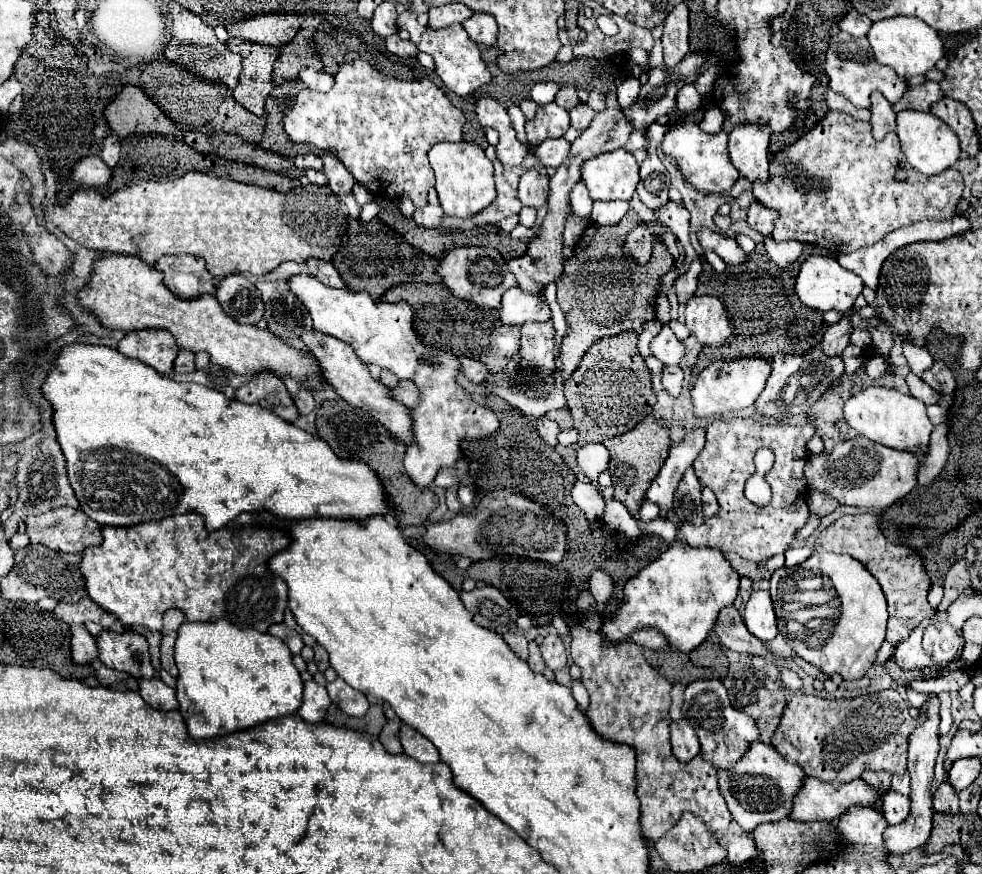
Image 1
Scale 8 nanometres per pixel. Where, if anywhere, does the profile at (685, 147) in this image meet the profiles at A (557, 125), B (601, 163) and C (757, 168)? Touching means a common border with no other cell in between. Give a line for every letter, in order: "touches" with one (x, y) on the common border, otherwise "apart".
A: apart
B: apart
C: touches (730, 158)

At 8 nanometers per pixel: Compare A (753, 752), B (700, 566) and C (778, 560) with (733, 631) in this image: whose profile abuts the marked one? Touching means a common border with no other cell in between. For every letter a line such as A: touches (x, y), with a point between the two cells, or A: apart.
A: apart
B: touches (717, 616)
C: apart

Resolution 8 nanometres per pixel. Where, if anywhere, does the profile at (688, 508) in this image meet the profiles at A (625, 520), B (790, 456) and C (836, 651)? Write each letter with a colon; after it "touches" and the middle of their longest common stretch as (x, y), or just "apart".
A: apart
B: touches (693, 523)
C: apart

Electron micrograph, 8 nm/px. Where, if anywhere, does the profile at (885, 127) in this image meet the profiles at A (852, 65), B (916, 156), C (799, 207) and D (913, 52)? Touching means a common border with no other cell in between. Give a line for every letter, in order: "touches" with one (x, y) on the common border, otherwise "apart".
A: touches (881, 94)
B: touches (895, 122)
C: touches (872, 134)
D: apart

